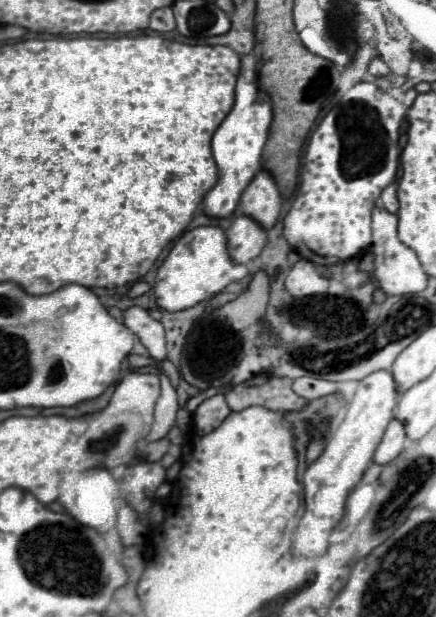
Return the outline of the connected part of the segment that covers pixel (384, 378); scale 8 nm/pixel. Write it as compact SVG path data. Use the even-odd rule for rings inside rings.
M377 370L363 380L350 381L345 389L352 390L352 400L343 422L327 438L323 454L305 470L305 514L293 534L293 552L299 556L323 556L327 552L329 534L343 518L345 500L371 464L373 452L381 442L387 424L393 420L393 408L401 396L389 370Z

